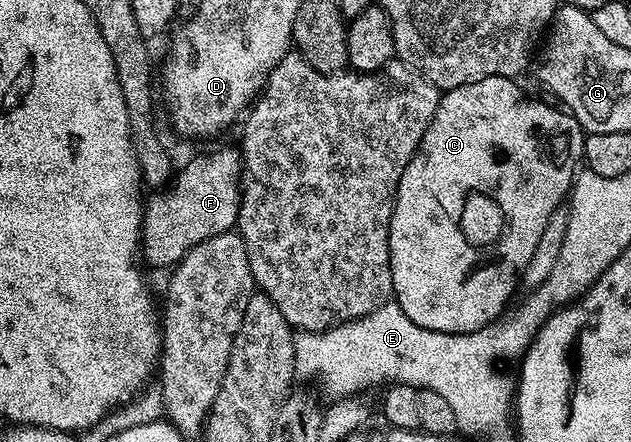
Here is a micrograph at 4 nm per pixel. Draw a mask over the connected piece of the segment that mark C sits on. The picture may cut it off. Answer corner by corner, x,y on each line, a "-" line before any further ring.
483,77
479,81
471,81
467,85
459,85
455,89
444,92
437,100
437,108
431,117
431,121
427,125
427,129
423,133
421,144
417,146
417,152
411,157
407,169
403,169
403,177
399,181
397,200
393,206
393,216
391,217
391,225
389,226
389,260
391,261
391,277
393,278
393,299
403,309
403,313
407,313
407,317
411,317
411,321
415,321
415,325
419,325
423,329
431,329
439,333
451,333
452,335
466,335
472,331
478,331
484,327
488,327
491,323
498,322
498,320
502,318
503,312
506,310
504,307
508,303
509,298
512,297
513,290
519,287
519,280
524,273
524,267
531,259
531,255
535,250
535,245
538,244
539,237
542,236
543,229
546,228
547,221
551,218
551,213
555,213
557,207
562,206
563,200
570,194
571,184
585,154
586,132
581,130
579,121
574,115
570,115
568,110
562,109
560,106
557,106
558,108
552,107
549,103
540,103
537,99
528,99
528,97
516,87
517,85
518,84
512,79
504,79
503,77

